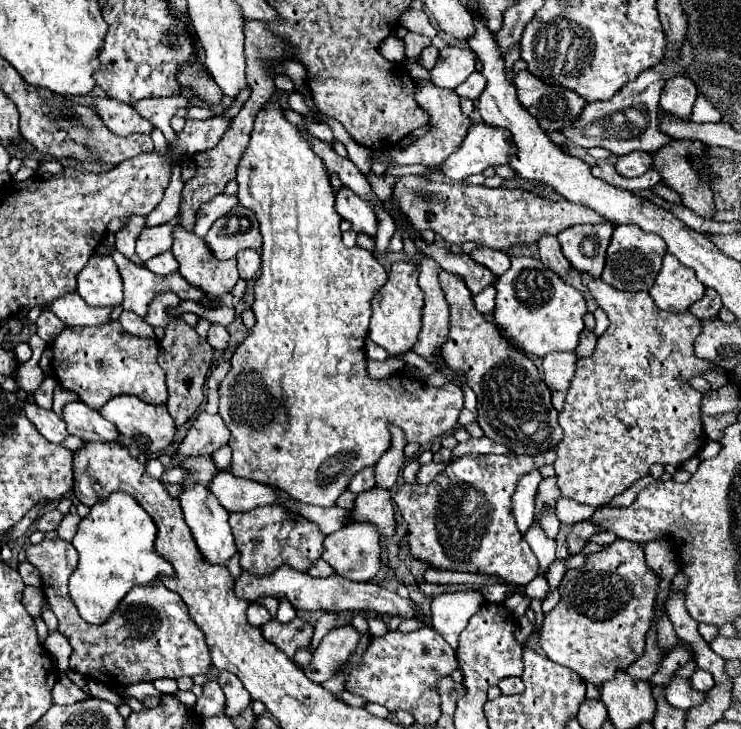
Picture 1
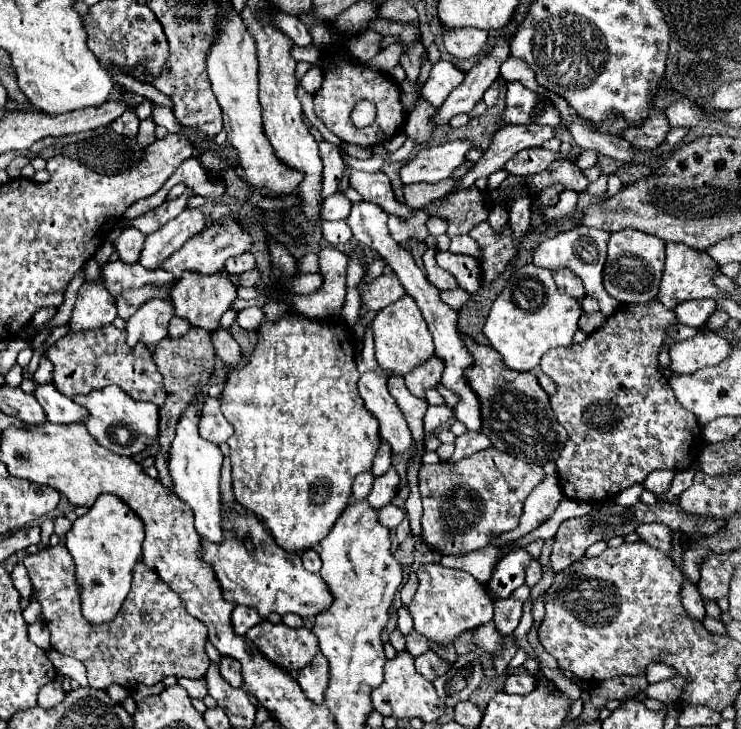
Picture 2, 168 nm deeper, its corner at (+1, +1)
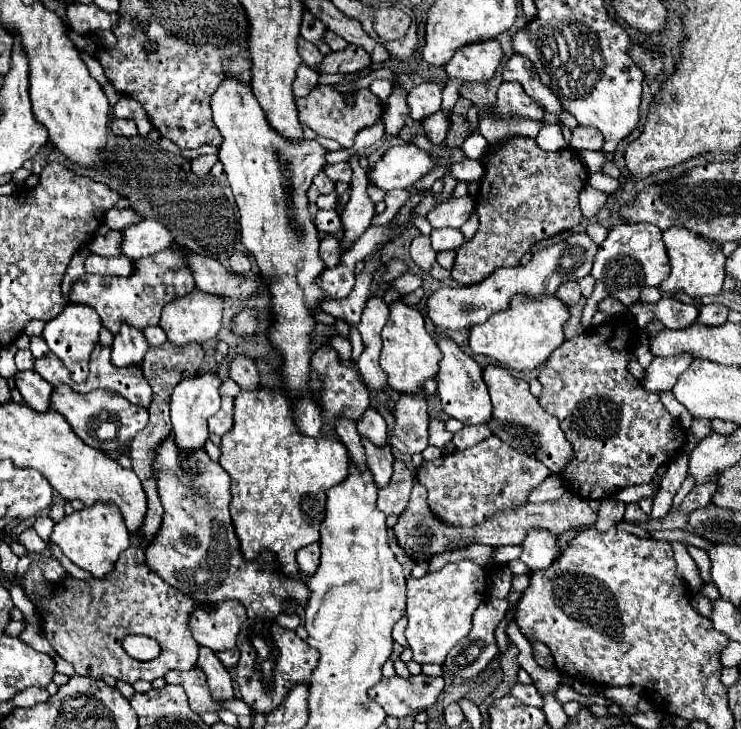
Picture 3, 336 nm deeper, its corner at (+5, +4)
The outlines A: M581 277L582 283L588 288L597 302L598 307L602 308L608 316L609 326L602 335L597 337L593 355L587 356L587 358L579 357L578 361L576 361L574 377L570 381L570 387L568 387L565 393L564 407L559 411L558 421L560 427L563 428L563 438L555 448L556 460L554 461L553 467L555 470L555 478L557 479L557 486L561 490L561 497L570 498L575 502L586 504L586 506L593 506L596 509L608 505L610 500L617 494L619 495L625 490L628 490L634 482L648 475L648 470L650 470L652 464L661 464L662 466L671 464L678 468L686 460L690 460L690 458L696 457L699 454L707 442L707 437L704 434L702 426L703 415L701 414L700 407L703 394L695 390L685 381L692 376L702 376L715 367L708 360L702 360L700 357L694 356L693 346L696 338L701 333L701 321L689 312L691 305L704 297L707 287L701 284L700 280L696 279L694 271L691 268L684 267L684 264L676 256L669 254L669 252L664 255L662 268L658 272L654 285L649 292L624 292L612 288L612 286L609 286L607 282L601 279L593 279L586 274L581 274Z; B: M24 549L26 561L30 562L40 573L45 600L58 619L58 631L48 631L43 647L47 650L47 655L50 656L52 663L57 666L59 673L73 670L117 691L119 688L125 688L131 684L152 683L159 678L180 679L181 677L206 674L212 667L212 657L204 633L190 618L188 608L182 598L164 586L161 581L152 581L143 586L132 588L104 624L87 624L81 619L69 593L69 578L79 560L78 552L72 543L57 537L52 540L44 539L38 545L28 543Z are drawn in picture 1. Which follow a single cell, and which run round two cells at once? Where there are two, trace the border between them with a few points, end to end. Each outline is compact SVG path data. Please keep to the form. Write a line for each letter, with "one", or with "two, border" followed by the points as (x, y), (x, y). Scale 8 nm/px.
A: two, border (649, 292), (653, 302), (662, 309), (673, 312), (688, 311)
B: two, border (58, 630), (71, 648), (68, 659), (69, 669)

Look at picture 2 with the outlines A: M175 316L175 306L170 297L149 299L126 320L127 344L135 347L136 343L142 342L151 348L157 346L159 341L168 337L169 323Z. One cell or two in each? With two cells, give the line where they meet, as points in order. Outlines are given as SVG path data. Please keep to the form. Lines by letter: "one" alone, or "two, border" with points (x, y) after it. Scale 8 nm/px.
A: one

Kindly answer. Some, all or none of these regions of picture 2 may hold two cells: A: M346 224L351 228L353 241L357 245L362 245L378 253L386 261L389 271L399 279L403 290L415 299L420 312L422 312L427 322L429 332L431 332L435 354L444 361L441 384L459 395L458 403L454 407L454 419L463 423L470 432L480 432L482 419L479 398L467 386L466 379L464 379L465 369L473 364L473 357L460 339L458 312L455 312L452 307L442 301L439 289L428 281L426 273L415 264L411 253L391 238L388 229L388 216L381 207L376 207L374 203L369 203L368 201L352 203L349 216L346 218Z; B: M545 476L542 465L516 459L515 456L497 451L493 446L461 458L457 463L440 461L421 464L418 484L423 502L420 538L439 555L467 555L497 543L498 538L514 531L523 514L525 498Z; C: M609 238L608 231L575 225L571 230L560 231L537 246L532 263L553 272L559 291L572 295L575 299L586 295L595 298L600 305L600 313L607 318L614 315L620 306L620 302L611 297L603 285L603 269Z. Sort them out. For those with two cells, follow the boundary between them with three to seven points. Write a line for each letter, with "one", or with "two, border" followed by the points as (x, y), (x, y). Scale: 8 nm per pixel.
A: one
B: one
C: two, border (553, 272), (561, 266), (568, 267), (581, 280), (586, 294)

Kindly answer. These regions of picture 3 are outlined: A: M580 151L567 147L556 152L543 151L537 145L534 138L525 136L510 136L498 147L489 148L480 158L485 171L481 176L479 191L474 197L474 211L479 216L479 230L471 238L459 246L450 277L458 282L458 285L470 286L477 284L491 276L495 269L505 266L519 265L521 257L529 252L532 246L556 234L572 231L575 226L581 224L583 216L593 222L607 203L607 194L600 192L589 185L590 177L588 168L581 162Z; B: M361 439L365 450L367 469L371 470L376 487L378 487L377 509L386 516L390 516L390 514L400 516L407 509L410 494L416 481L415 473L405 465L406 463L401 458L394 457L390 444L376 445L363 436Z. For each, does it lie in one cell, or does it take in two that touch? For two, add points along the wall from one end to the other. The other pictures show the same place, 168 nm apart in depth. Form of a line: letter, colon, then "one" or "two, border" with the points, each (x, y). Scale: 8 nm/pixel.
A: two, border (587, 182), (578, 195), (582, 216)
B: two, border (394, 457), (390, 477), (387, 483), (378, 489)

